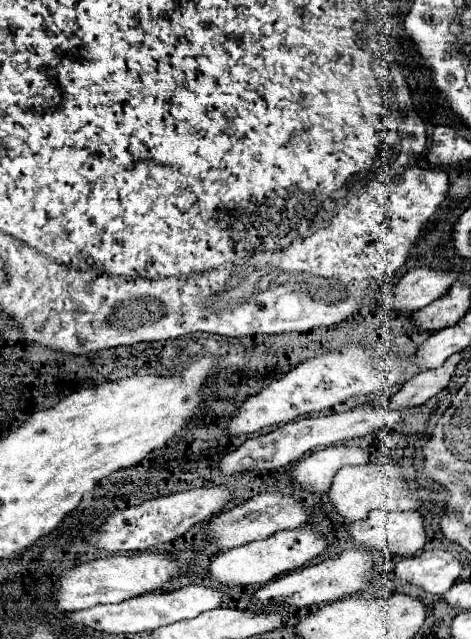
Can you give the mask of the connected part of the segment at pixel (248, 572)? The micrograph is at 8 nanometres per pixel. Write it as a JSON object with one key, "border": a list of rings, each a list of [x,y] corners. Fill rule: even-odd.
{"border":[[[298,527],[274,533],[264,541],[252,541],[248,545],[230,549],[226,553],[216,555],[208,565],[208,577],[218,581],[224,587],[248,587],[248,585],[264,585],[286,571],[300,569],[304,563],[312,561],[326,549],[326,539],[316,533],[312,527]]]}

